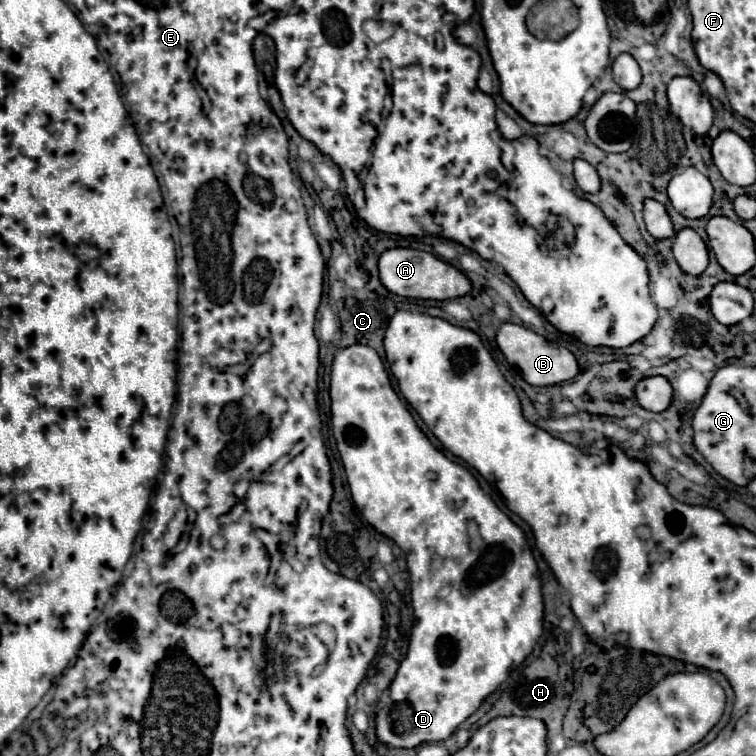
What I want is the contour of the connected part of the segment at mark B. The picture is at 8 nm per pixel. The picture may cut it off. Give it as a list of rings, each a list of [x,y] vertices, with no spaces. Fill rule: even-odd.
[[[505,322],[505,324],[501,324],[495,340],[497,340],[499,350],[507,358],[507,362],[517,366],[523,374],[523,380],[533,384],[533,386],[555,386],[555,384],[561,384],[565,380],[571,380],[573,376],[579,374],[577,360],[567,348],[547,342],[543,336],[535,334],[533,330],[529,330],[525,326]]]

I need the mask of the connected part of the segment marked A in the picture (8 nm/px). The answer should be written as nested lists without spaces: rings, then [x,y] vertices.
[[[411,248],[385,250],[379,256],[379,280],[389,292],[397,296],[423,298],[423,300],[451,300],[451,298],[465,296],[471,290],[471,282],[455,266],[435,258],[433,254],[411,250]]]

